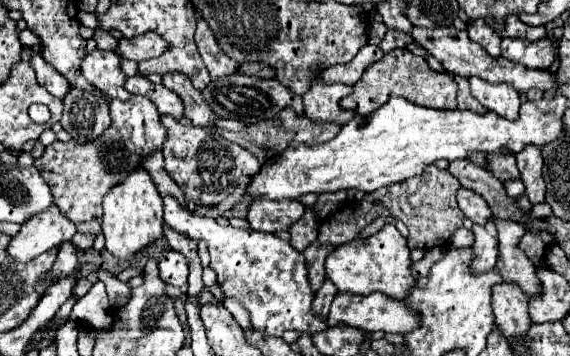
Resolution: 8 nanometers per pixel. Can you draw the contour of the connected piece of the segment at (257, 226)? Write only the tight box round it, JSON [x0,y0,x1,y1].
[248,200,304,234]

